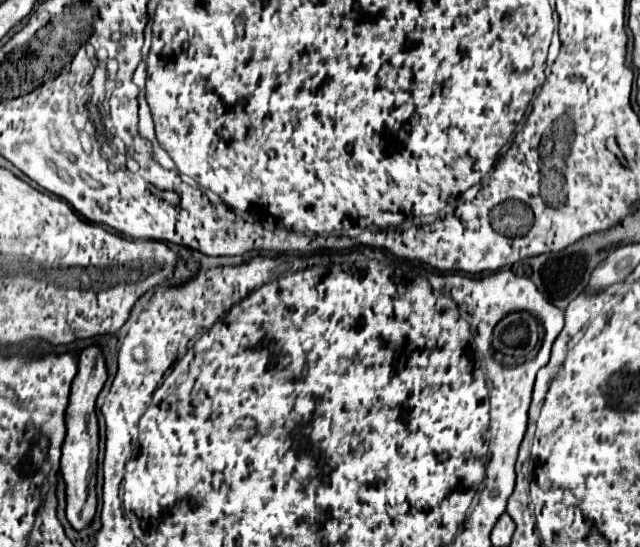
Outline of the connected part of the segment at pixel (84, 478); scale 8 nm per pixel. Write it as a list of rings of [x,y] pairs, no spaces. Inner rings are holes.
[[[96,346],[86,348],[80,354],[78,362],[78,374],[72,382],[70,392],[70,404],[66,408],[66,438],[62,444],[62,462],[60,472],[66,482],[66,516],[72,524],[72,528],[82,530],[90,524],[96,512],[96,458],[98,458],[98,424],[96,424],[96,412],[94,402],[106,382],[106,366],[100,350]]]

